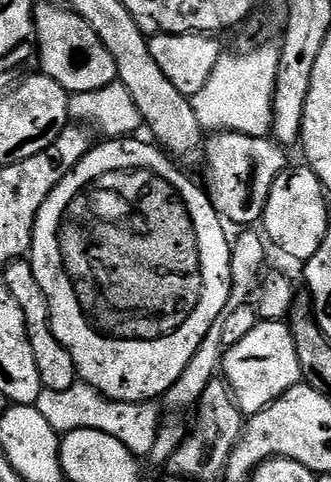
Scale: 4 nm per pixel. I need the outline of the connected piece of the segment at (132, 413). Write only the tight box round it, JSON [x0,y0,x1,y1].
[38,383,164,459]

